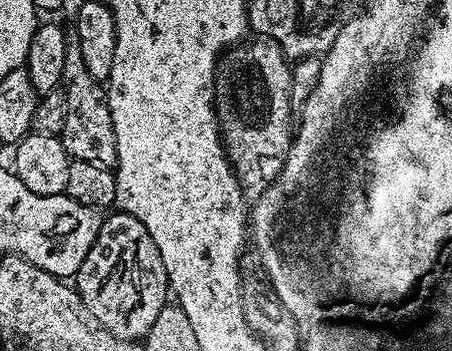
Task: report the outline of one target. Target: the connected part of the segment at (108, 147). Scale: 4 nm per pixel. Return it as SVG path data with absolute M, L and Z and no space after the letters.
M76 32L66 33L67 54L63 56L61 86L65 92L65 119L59 135L63 148L70 159L98 162L110 168L117 165L117 137L115 124L111 124L111 108L106 87L83 64L83 52L79 52L79 36Z

